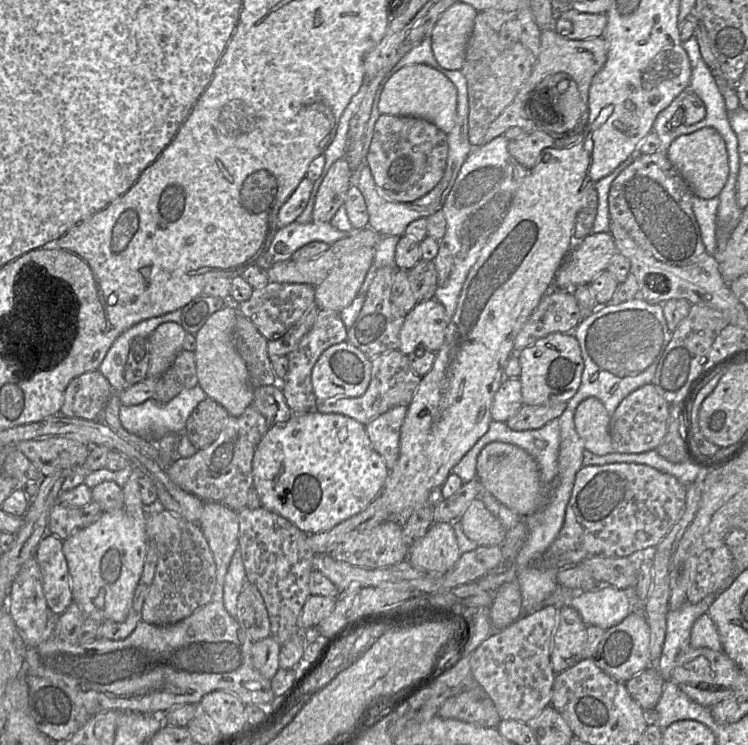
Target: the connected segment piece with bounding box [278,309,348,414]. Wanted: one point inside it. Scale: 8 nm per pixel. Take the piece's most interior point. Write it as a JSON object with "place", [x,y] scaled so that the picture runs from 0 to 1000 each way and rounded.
{"place":[439,442]}

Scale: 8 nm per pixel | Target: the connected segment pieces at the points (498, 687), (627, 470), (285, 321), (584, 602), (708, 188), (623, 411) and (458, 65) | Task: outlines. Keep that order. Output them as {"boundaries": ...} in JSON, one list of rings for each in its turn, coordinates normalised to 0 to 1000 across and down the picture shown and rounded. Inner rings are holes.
{"boundaries":[[[[746,813],[701,823],[668,847],[660,847],[628,879],[631,909],[659,941],[671,966],[705,970],[737,946],[743,903],[737,891],[738,856],[746,838]]],[[[850,621],[779,626],[770,636],[753,706],[733,737],[715,756],[727,764],[750,764],[793,746],[854,748],[872,740],[910,693],[917,652],[898,638]]],[[[360,379],[353,385],[340,388],[336,399],[316,408],[316,413],[318,420],[334,428],[349,450],[360,456],[392,438],[418,405],[421,385],[414,381]]],[[[801,785],[791,792],[767,796],[755,811],[766,815],[785,840],[794,839],[806,846],[828,838],[842,824],[842,809],[837,793],[817,785]]],[[[952,170],[905,184],[896,193],[890,209],[928,262],[936,266],[959,264],[971,247],[975,235],[971,193],[961,177]]],[[[864,515],[836,533],[817,558],[814,580],[820,605],[833,609],[861,608],[878,601],[892,581],[896,542],[876,515]]],[[[611,1],[588,20],[576,55],[580,77],[592,91],[618,93],[638,17],[630,7]]]]}

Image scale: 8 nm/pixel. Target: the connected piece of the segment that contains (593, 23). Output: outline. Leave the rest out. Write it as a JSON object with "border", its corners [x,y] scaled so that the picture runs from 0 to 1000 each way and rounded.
{"border":[[[761,13],[741,30],[742,42],[761,54],[783,54],[805,48],[811,35],[811,20]]]}

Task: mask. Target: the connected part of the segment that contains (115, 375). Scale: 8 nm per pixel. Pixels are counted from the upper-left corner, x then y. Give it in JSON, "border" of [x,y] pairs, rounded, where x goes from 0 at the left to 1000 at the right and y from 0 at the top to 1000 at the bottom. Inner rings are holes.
{"border":[[[190,434],[168,443],[154,455],[131,497],[146,511],[150,528],[160,528],[168,521],[166,493],[171,481],[175,458],[184,451],[199,452],[206,439]]]}

